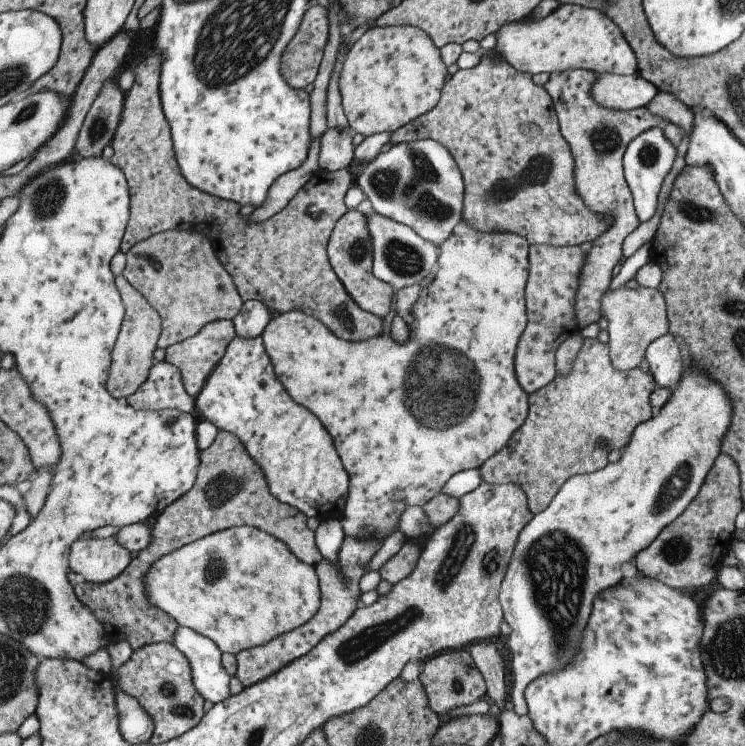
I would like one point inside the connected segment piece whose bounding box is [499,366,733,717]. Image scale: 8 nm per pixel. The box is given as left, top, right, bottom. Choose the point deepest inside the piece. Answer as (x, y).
(599, 521)

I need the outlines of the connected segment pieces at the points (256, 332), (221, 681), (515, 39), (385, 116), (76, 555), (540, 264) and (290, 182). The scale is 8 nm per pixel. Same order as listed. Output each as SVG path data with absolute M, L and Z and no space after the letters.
M260 300L244 301L243 309L238 312L236 318L232 319L236 336L241 338L261 336L273 315L270 308L266 304L262 304Z
M178 626L172 643L190 660L192 682L204 701L217 704L232 696L232 676L222 666L223 653L210 638L204 638L190 628Z
M565 4L561 5L559 8L556 8L554 12L548 14L545 18L538 18L538 20L534 20L534 18L527 17L522 18L522 20L518 20L515 22L510 22L504 24L496 33L497 36L497 46L495 51L498 55L501 55L517 72L529 73L530 75L536 75L538 73L546 72L548 73L556 73L560 71L566 70L576 70L576 69L588 69L597 74L599 73L612 73L619 75L634 75L637 73L637 61L635 60L634 51L630 48L630 45L626 42L622 31L619 29L619 26L613 21L610 20L610 17L606 15L603 11L599 11L598 9L591 9L588 7L583 7L582 5L575 4Z
M374 24L353 43L338 80L349 127L354 134L369 137L409 124L438 105L447 72L440 49L424 30Z
M80 536L71 547L69 568L87 582L103 584L117 578L132 561L131 553L116 538Z
M529 246L529 278L526 286L528 324L518 342L514 370L526 395L551 384L557 376L556 352L573 332L580 331L575 321L575 294L586 254L580 246Z
M316 138L311 142L311 147L306 160L298 168L291 170L278 177L270 187L267 198L262 206L247 218L248 222L258 224L268 218L272 218L286 208L288 202L294 198L296 192L312 178L313 174L320 169L320 142L322 138Z

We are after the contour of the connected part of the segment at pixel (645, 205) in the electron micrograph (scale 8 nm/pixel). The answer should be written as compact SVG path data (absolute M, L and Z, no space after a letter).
M658 126L649 127L628 143L623 154L623 173L633 194L635 211L640 222L648 222L654 216L658 204L658 193L664 178L674 164L676 151L676 147L666 140L663 130Z

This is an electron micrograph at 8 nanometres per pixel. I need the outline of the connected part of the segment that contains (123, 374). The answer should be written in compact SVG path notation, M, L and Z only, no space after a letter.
M116 276L115 284L125 307L124 321L120 328L118 340L111 354L110 379L106 382L113 398L121 399L131 396L146 382L155 359L158 340L162 334L162 320L150 302L124 276Z

